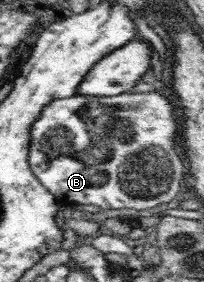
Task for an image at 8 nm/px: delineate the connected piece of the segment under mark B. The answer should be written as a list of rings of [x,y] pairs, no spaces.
[[[147,92],[145,94],[123,93],[117,96],[108,97],[81,97],[77,95],[69,98],[54,100],[45,106],[39,118],[33,123],[31,129],[30,151],[28,152],[28,163],[32,168],[33,175],[37,180],[55,196],[61,208],[64,206],[76,206],[79,204],[93,204],[102,209],[113,208],[133,208],[133,210],[147,210],[154,206],[159,206],[163,202],[175,199],[183,187],[183,160],[177,154],[177,144],[179,144],[179,117],[175,116],[175,107],[171,105],[169,97],[157,92]]]

